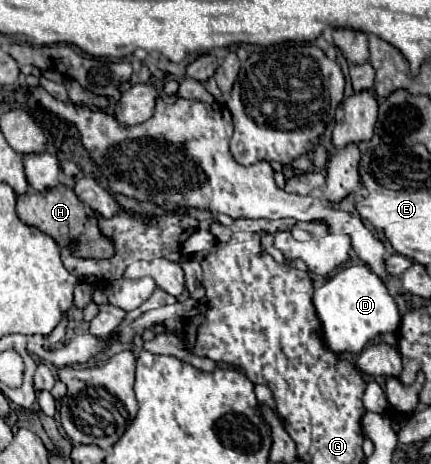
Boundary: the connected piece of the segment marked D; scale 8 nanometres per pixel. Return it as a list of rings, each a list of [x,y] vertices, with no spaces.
[[[367,265],[341,269],[323,287],[315,289],[313,305],[323,323],[321,329],[325,345],[329,345],[329,349],[333,349],[335,353],[359,353],[373,337],[387,331],[397,331],[401,321],[395,299],[389,295],[385,283]]]

